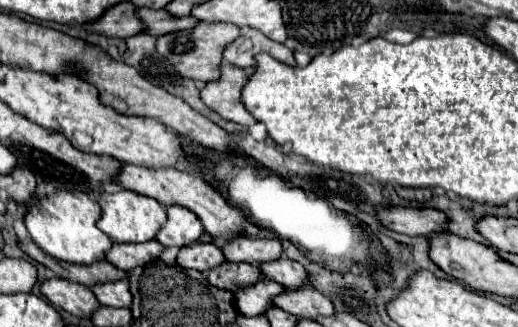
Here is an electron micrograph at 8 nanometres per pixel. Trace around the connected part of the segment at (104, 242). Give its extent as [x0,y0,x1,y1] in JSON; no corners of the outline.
[24,190,112,264]

